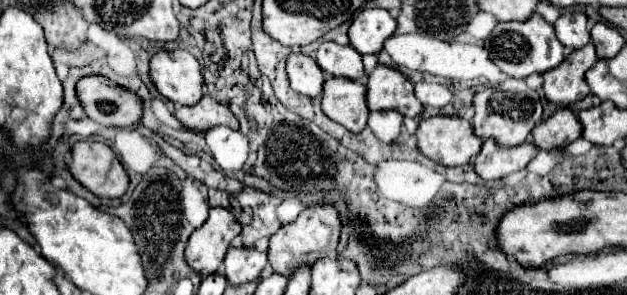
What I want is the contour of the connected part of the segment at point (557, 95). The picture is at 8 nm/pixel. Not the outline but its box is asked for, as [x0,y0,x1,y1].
[543,44,597,106]

